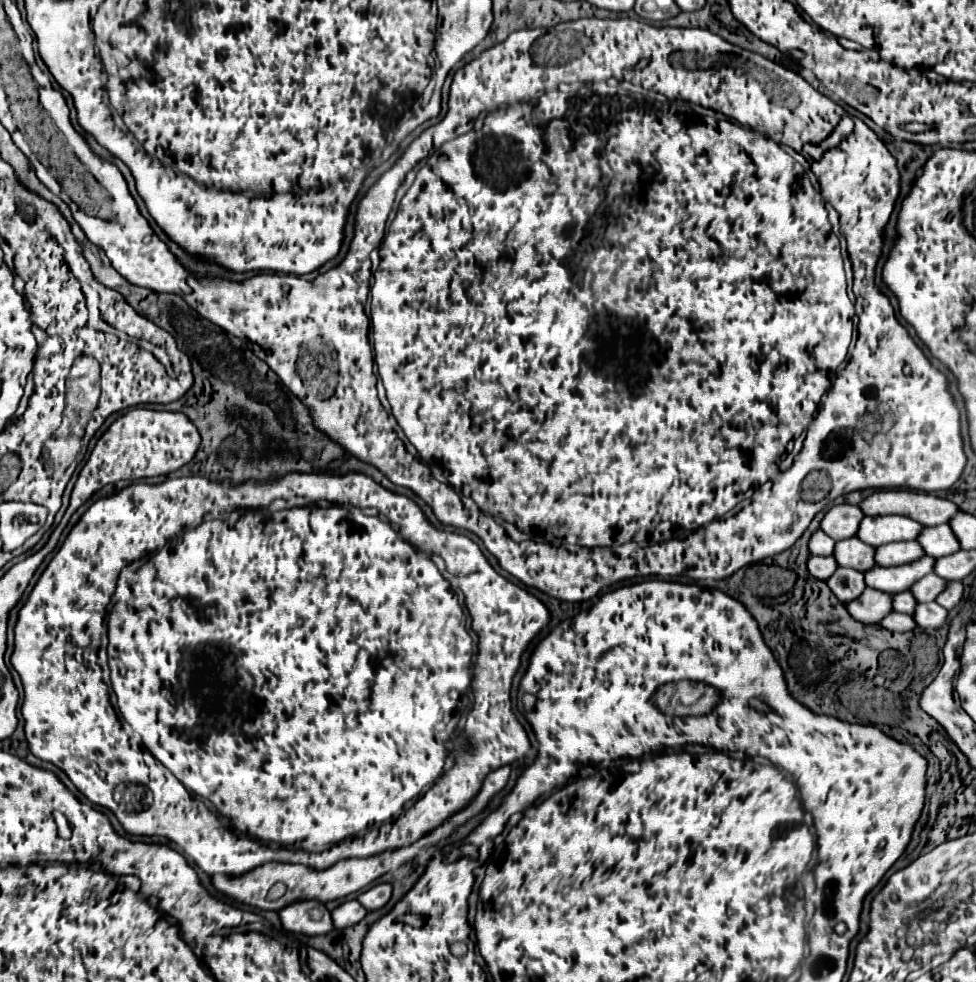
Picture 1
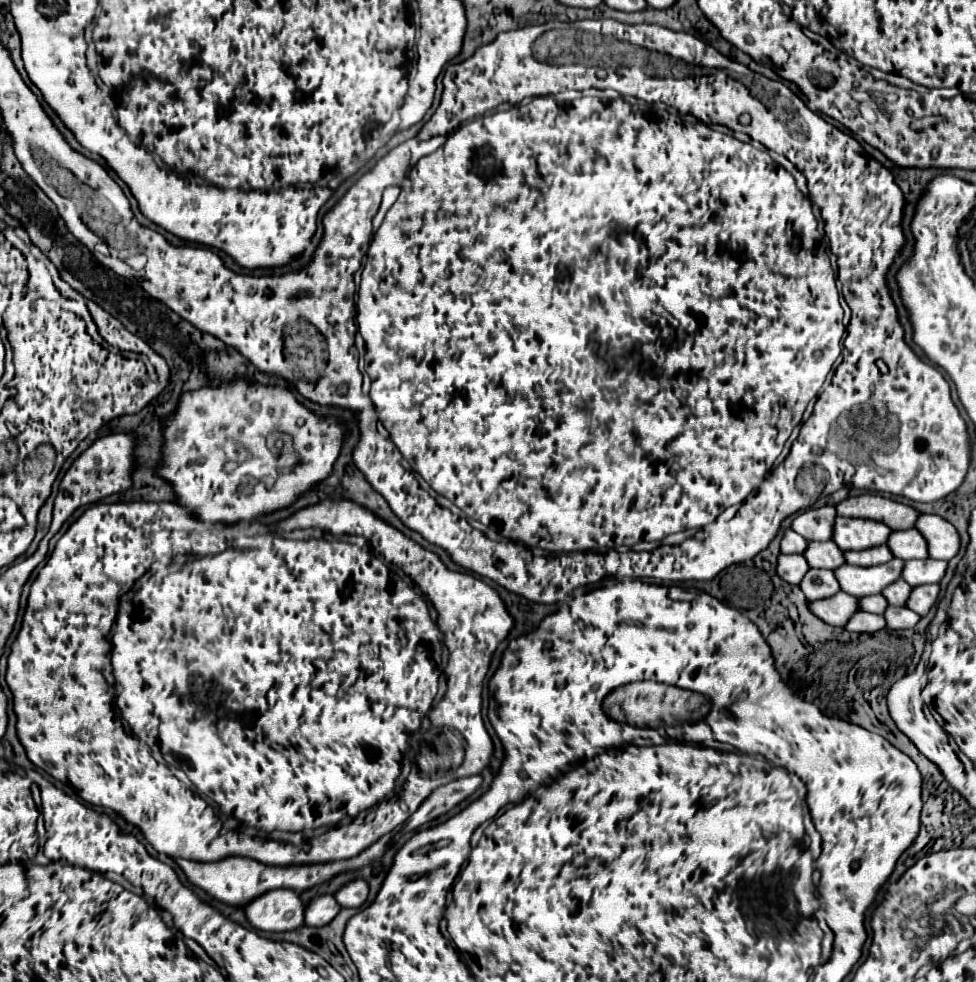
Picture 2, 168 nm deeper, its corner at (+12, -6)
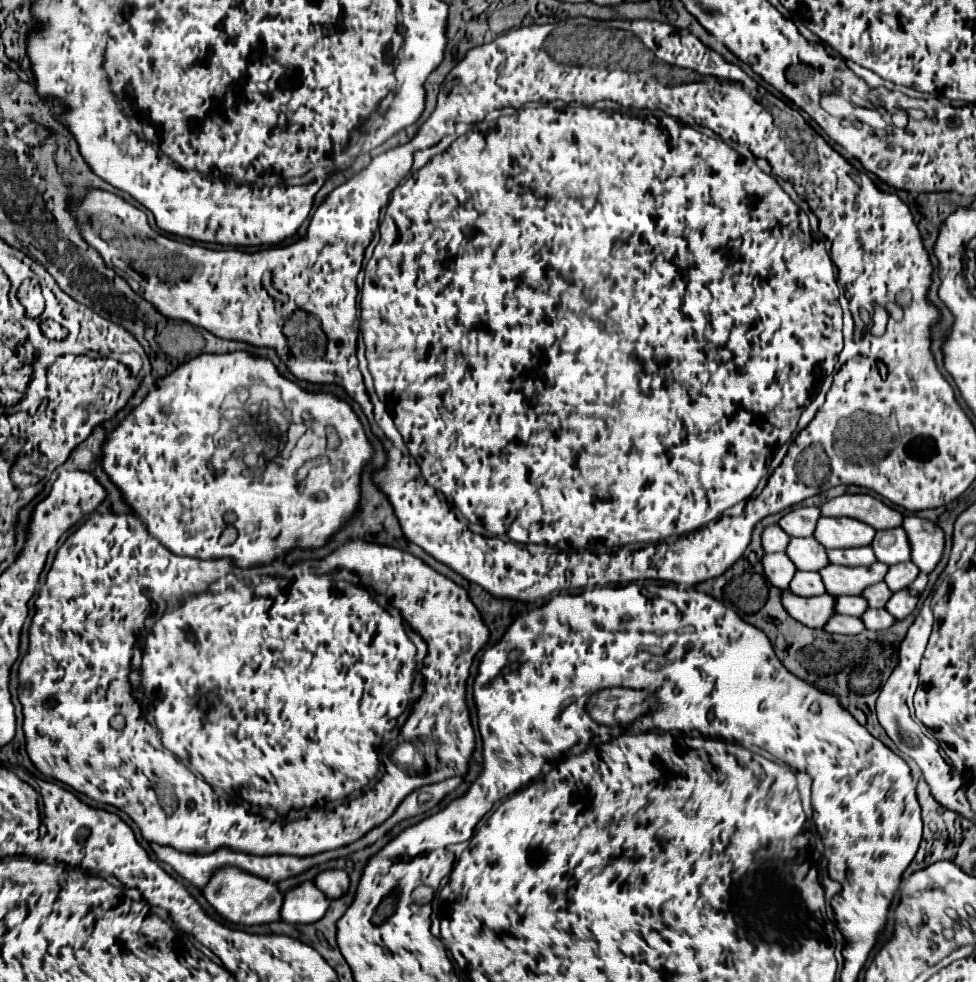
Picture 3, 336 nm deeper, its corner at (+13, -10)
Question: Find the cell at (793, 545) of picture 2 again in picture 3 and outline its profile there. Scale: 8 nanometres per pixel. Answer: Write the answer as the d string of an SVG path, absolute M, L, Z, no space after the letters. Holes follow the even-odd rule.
M769 526L763 532L763 548L765 552L785 552L785 548L789 546L789 534L785 534L779 526Z

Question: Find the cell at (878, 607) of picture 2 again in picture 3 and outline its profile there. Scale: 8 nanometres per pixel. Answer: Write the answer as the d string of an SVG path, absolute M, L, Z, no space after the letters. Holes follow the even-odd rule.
M837 596L837 614L861 618L867 608L869 602L863 596Z

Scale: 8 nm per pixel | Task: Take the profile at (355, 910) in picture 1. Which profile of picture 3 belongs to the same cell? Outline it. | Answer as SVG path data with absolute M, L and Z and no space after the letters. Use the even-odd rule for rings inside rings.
M303 882L285 894L281 916L289 924L313 924L325 916L327 908L329 898L313 882Z

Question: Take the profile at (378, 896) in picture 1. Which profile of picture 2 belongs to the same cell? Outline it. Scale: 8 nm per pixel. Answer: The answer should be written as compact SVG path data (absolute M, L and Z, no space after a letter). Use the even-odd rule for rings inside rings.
M356 878L356 880L350 880L346 882L336 894L334 898L338 900L340 906L346 906L346 908L356 908L356 906L362 906L368 898L368 884L362 880L362 878Z

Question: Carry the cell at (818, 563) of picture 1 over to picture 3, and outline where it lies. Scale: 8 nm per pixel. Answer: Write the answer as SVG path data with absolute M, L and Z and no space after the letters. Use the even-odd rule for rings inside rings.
M765 554L763 568L765 568L767 580L781 590L789 588L789 582L793 580L793 576L797 572L795 564L785 554Z

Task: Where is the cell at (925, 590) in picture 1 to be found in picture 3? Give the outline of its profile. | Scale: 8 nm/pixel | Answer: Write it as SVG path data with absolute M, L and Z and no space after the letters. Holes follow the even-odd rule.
M885 582L875 584L875 586L871 586L871 588L867 588L863 592L863 596L869 600L869 608L885 608L885 604L889 602L889 596L891 594L893 592L887 588Z

